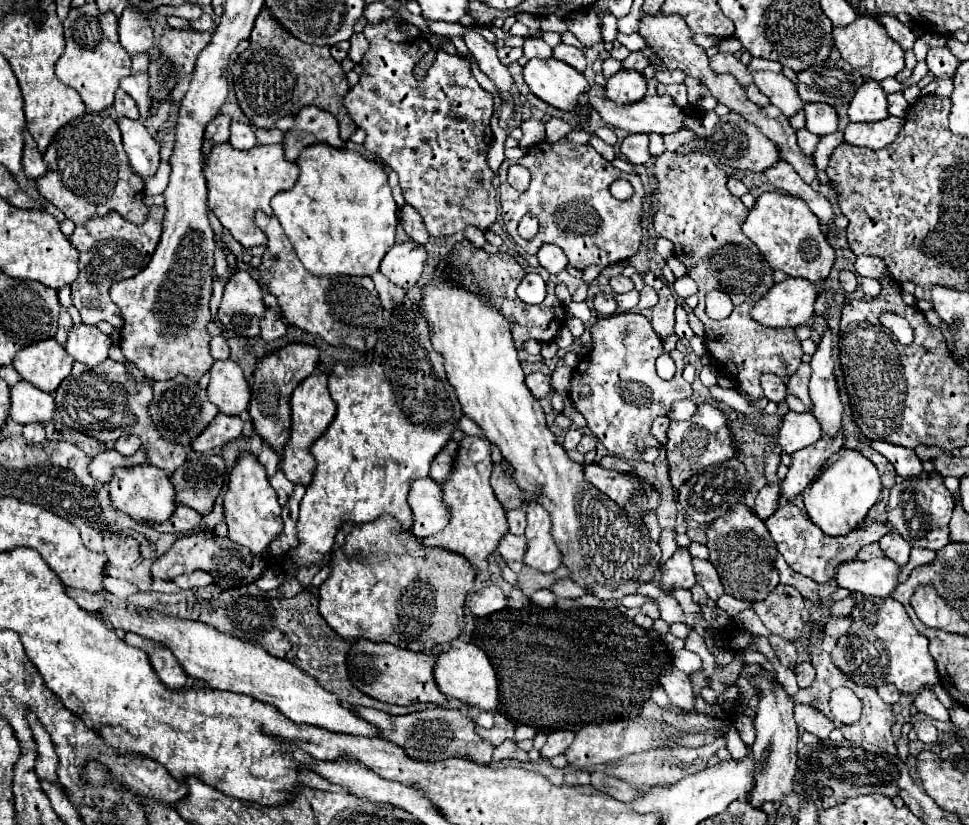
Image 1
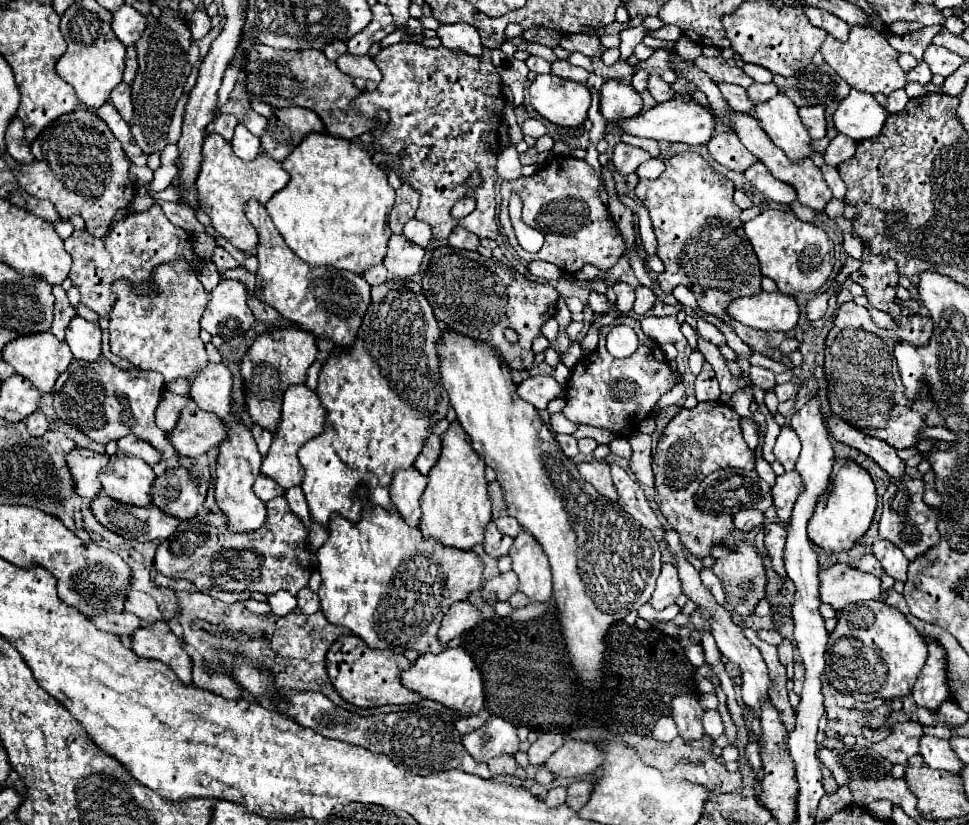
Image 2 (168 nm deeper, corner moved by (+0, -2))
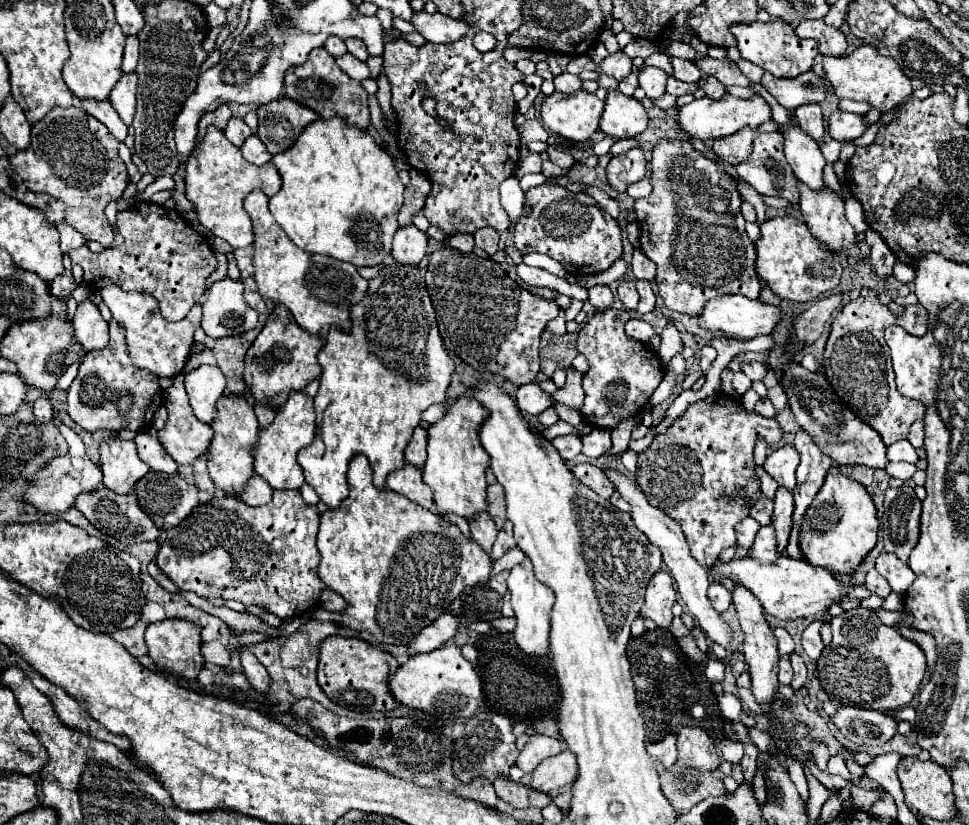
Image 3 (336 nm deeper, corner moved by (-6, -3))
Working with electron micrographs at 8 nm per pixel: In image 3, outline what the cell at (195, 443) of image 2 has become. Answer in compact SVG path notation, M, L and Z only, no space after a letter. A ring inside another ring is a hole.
M177 375L173 379L173 385L169 389L165 389L165 395L163 395L163 403L169 411L169 421L165 425L163 431L159 431L159 441L161 445L167 449L167 453L181 465L187 465L187 463L193 463L195 459L199 459L203 453L207 453L209 449L209 443L213 439L213 427L207 425L207 423L201 423L195 415L193 415L193 409L189 405L189 397L187 397L187 391L183 387L183 375Z

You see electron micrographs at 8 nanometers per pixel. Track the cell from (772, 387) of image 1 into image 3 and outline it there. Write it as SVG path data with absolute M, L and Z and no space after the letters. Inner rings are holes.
M745 361L745 363L741 365L741 371L743 371L749 379L753 379L753 381L761 381L761 379L767 375L769 367L763 365L763 363L759 363L759 361Z

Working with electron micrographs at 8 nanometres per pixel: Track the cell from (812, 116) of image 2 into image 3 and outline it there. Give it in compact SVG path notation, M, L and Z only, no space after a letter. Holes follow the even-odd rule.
M803 105L795 109L795 117L799 119L801 127L815 137L819 143L823 141L825 135L825 125L823 125L823 115L821 115L821 107L819 105Z

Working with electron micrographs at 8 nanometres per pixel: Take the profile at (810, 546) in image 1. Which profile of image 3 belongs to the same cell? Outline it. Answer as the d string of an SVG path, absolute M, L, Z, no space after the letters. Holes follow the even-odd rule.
M773 525L759 529L755 543L751 547L751 557L761 563L775 563L781 557L781 553L777 551L777 537L773 531Z

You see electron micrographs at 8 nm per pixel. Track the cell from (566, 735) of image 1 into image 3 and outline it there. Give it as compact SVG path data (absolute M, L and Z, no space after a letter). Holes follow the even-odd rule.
M531 735L529 743L517 757L517 765L523 773L533 773L533 769L547 757L553 757L563 751L563 743L559 739L547 735Z

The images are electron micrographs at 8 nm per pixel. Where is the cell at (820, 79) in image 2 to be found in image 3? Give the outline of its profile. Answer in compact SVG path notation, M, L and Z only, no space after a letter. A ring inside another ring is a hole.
M807 71L793 79L777 79L771 73L765 73L761 85L789 111L795 111L801 105L821 103L831 93L825 77L819 77L813 71Z

